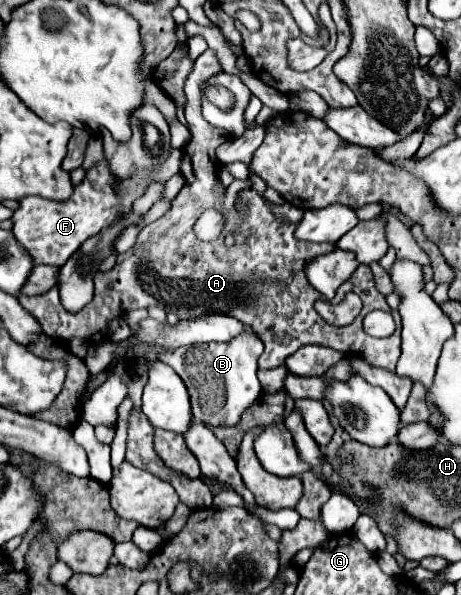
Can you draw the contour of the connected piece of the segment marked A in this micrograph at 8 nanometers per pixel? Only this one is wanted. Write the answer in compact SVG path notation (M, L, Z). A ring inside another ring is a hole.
M212 49L202 53L196 63L194 71L186 79L186 121L190 129L190 143L182 151L182 163L180 173L184 177L184 187L180 189L178 197L172 201L172 207L166 215L162 215L158 221L146 225L136 239L136 245L124 253L123 261L117 256L117 262L110 271L98 271L94 275L94 295L92 301L78 313L70 313L62 307L58 297L58 287L52 287L44 295L18 295L20 305L40 323L42 331L48 337L56 339L72 339L80 337L88 345L96 345L107 338L108 321L114 317L120 317L126 309L144 309L148 305L158 305L166 313L176 313L178 319L190 319L198 317L202 313L226 313L236 319L240 319L244 325L250 325L258 337L264 341L264 353L258 359L260 369L274 369L280 367L288 355L296 353L302 345L326 345L332 349L338 349L342 353L352 353L366 357L366 361L372 367L382 367L392 371L396 367L396 361L400 357L400 315L396 309L390 309L386 303L386 297L375 287L370 267L360 265L352 276L337 290L332 303L340 303L346 293L354 290L362 300L362 310L356 321L350 327L332 327L328 325L316 311L314 301L323 297L314 287L310 287L306 275L304 275L304 263L308 259L314 259L314 255L328 253L336 245L330 243L304 243L294 237L296 225L280 223L266 201L254 191L246 189L242 191L242 199L246 201L248 213L246 221L242 223L236 209L226 211L226 225L222 235L236 229L236 245L226 249L222 245L222 237L214 241L200 241L194 235L194 223L202 215L204 209L212 207L224 213L222 201L214 199L214 185L218 181L218 159L216 159L216 147L228 141L228 133L212 127L206 123L200 115L200 99L204 83L220 73L222 67L214 55ZM276 293L288 293L290 299L296 303L296 311L272 311L268 309L268 297ZM266 303L266 309L264 309ZM382 309L390 311L396 321L396 331L390 337L376 339L364 333L362 319L366 313ZM93 343L93 344L92 344Z

